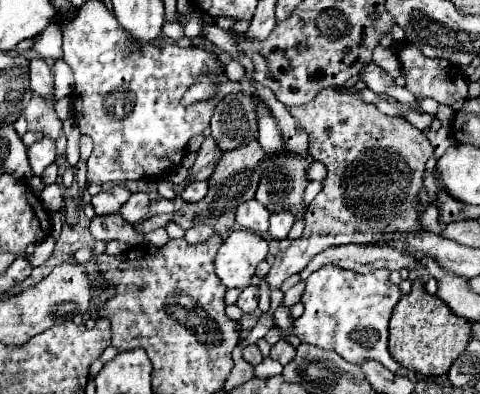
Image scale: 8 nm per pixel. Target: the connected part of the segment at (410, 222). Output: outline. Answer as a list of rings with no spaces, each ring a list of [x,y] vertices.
[[[322,89],[318,95],[304,105],[290,107],[292,117],[304,127],[310,137],[310,155],[316,161],[322,161],[328,169],[324,179],[324,189],[310,203],[306,211],[306,227],[300,239],[292,241],[292,245],[276,255],[274,265],[270,267],[266,285],[270,289],[280,289],[280,285],[294,273],[300,273],[308,261],[330,245],[346,245],[346,243],[362,243],[370,245],[380,239],[384,233],[392,231],[420,231],[418,215],[422,209],[416,205],[416,195],[422,185],[422,173],[426,161],[432,157],[434,149],[426,135],[408,123],[402,117],[384,115],[376,109],[376,105],[364,103],[358,93],[344,93],[336,89]]]

